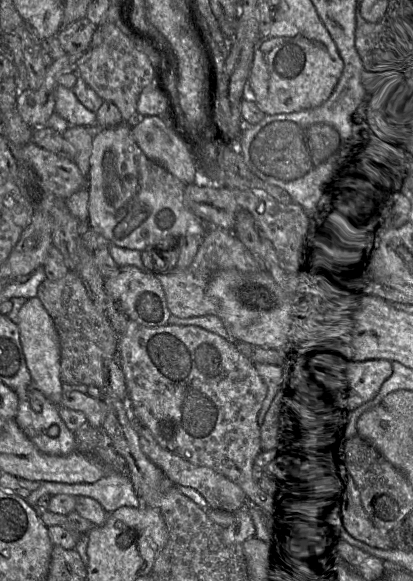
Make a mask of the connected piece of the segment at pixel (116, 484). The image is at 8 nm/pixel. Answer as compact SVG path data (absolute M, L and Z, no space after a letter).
M110 472L94 483L44 481L30 492L26 501L34 507L43 495L56 494L90 497L99 502L109 514L123 506L139 508L143 505L126 472Z

